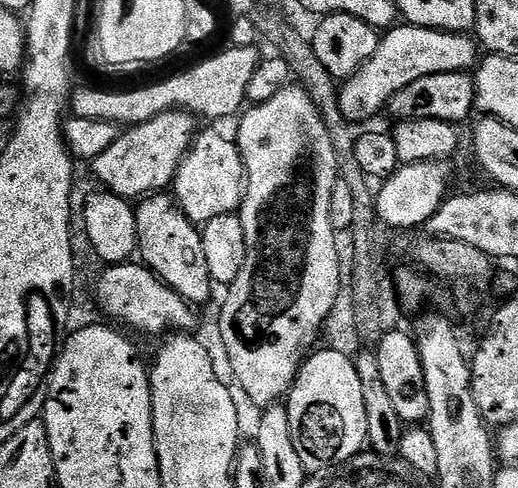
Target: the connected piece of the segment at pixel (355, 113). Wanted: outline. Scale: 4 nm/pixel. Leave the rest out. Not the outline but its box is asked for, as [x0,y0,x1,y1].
[339,26,478,125]

